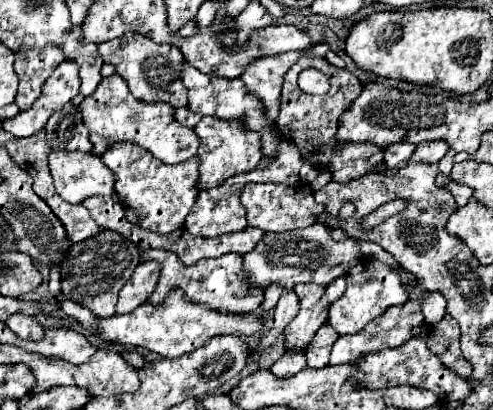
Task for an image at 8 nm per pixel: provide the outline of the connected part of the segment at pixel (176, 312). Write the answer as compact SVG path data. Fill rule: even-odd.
M174 290L170 298L166 298L166 302L160 306L152 306L150 302L144 302L142 306L134 308L130 314L96 318L96 336L102 336L108 342L142 346L166 358L176 358L186 352L192 352L218 334L256 334L260 330L262 330L260 318L252 314L222 314L210 310L208 306L188 302L182 290Z

